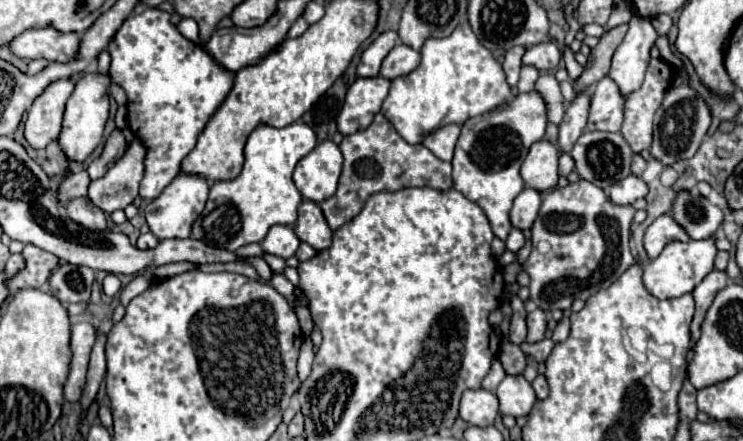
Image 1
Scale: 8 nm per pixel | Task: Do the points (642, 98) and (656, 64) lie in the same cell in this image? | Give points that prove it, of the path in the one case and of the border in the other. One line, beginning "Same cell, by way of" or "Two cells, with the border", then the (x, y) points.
Same cell, by way of (650, 81)

